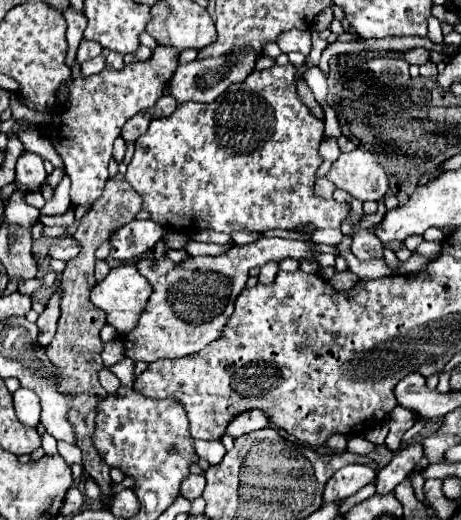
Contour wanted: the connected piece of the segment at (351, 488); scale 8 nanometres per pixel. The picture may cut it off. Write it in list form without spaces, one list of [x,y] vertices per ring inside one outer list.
[[[364,464],[344,466],[328,480],[328,484],[324,488],[324,502],[344,500],[344,498],[356,494],[366,484],[372,484],[374,478],[376,478],[376,472],[372,474],[370,466],[364,466]]]

